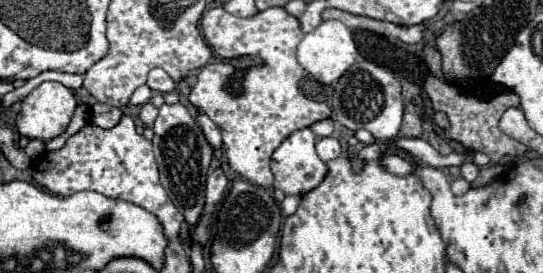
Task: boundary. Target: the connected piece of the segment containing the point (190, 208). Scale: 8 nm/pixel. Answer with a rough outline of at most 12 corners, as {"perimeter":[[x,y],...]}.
{"perimeter":[[182,104],[160,106],[160,182],[192,230],[212,148]]}

